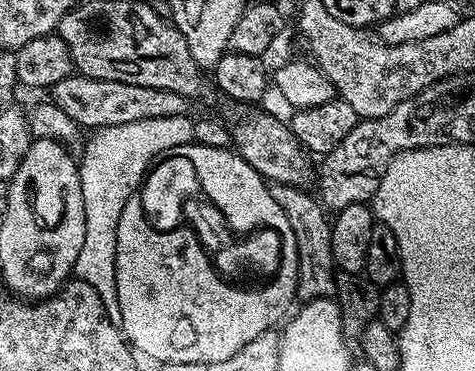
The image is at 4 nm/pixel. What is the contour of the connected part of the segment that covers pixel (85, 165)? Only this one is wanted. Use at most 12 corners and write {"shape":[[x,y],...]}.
{"shape":[[185,117],[97,130],[78,161],[72,270],[120,322],[116,231],[151,165],[194,141]]}

